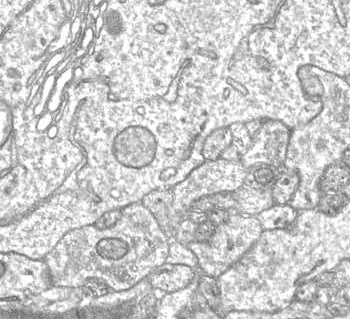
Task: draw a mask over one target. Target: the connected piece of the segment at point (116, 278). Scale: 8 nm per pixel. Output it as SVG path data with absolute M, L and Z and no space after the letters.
M136 202L122 208L120 218L109 228L100 229L92 224L67 232L43 260L49 268L54 286L82 288L88 279L97 278L102 279L110 290L123 291L147 278L153 269L166 262L171 240L171 236L163 231L152 212L142 202Z

